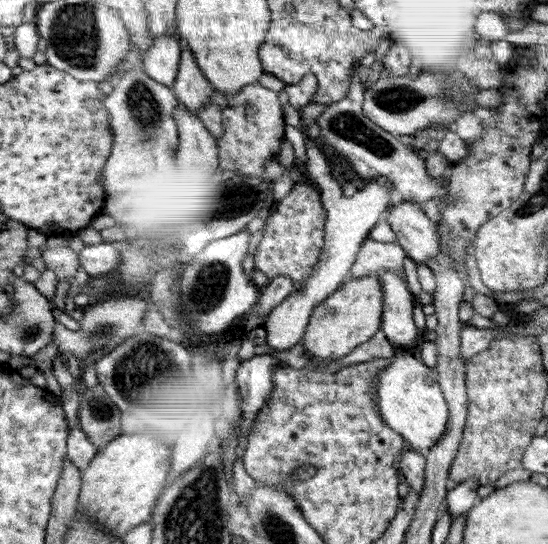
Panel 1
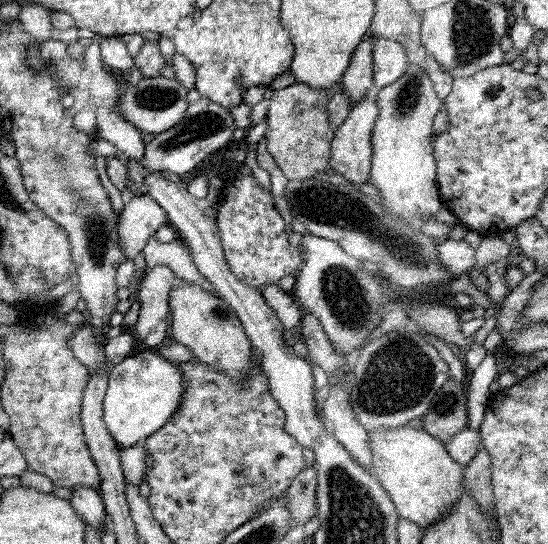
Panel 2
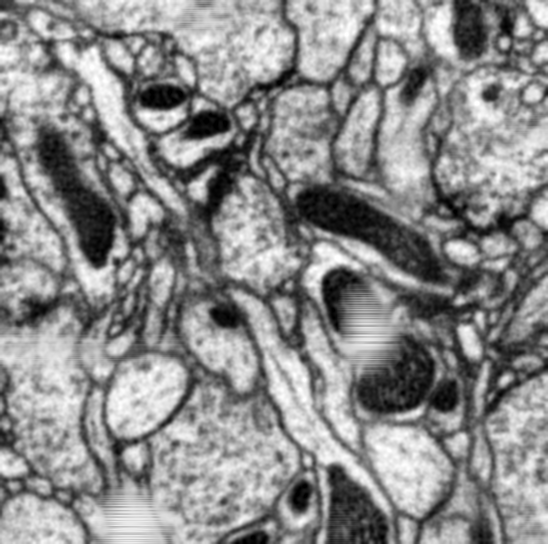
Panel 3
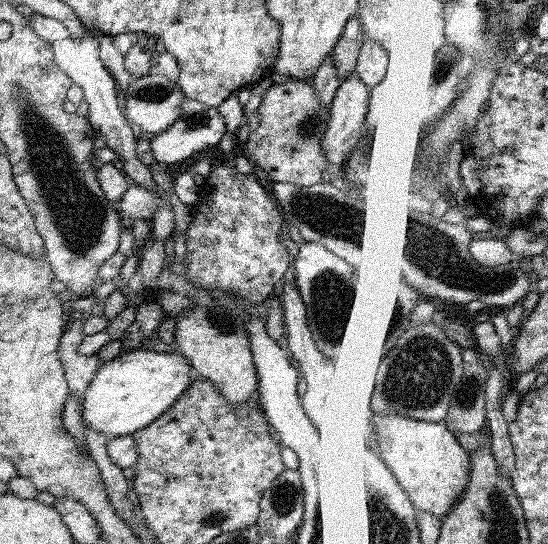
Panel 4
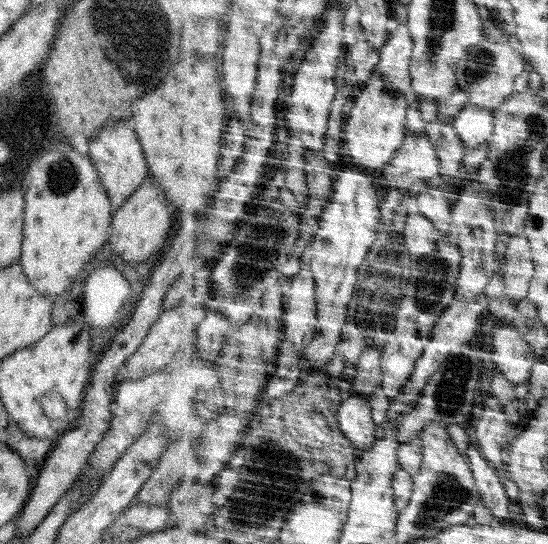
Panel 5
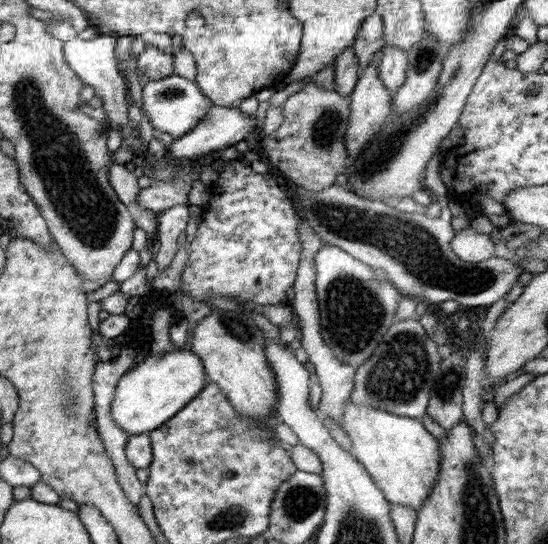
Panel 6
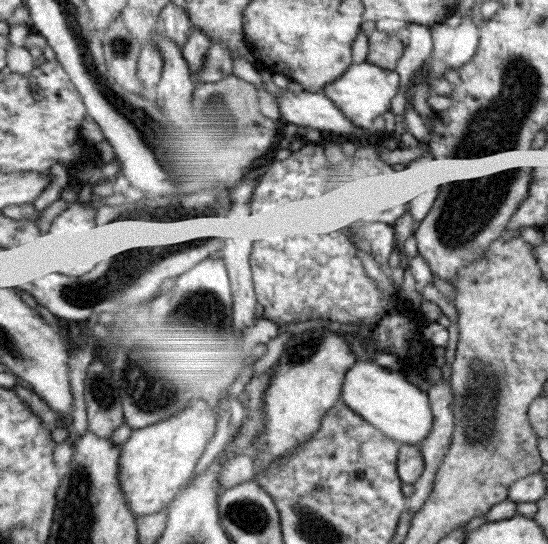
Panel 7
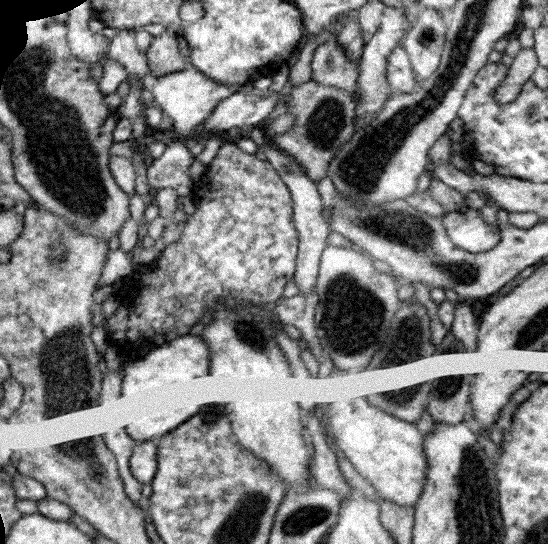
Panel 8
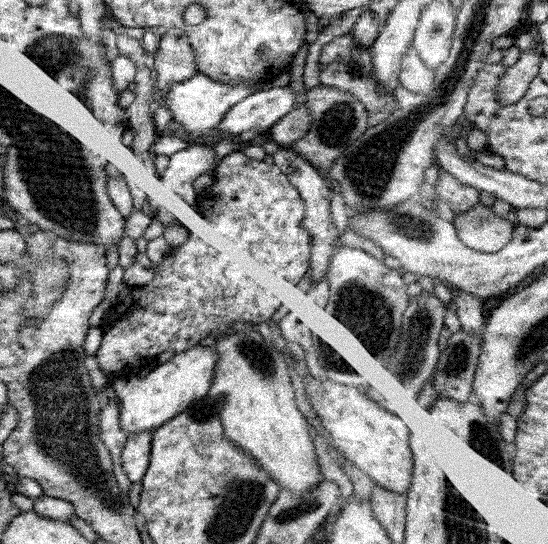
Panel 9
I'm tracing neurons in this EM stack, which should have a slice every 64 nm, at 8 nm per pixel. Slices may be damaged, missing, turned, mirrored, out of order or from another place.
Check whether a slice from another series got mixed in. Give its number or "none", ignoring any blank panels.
5

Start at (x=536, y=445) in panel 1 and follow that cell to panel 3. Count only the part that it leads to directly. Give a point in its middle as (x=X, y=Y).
(x=9, y=465)

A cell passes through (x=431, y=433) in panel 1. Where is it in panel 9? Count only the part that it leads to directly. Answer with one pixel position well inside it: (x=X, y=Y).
(x=146, y=404)

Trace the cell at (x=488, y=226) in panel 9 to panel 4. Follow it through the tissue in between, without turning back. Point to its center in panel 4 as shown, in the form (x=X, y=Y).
(x=492, y=253)

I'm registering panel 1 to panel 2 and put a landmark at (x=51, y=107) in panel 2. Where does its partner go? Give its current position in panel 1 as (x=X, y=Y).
(x=496, y=107)

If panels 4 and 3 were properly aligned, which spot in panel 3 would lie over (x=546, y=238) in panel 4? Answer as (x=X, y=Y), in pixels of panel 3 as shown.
(x=523, y=236)

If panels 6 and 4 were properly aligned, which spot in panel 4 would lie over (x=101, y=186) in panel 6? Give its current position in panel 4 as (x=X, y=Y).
(x=91, y=185)

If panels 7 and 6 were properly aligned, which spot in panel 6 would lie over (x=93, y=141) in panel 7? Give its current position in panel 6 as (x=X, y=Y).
(x=452, y=151)

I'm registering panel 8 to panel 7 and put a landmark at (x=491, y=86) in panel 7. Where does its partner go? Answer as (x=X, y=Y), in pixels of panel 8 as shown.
(x=53, y=87)

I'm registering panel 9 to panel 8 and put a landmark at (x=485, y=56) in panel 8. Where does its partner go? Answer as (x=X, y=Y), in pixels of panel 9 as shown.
(x=493, y=52)

